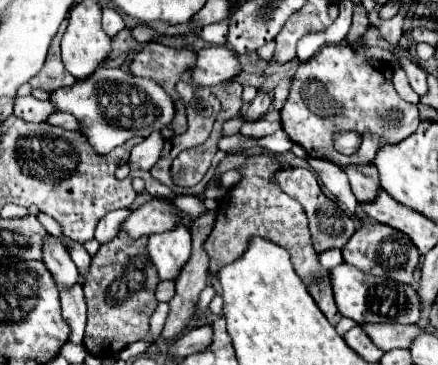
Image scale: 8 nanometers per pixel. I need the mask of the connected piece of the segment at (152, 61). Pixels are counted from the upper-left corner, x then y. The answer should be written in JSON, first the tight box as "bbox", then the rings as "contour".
{"bbox":[130,43,196,101],"contour":[[[150,43],[144,45],[140,53],[136,53],[134,61],[130,63],[130,71],[140,77],[158,77],[158,83],[168,91],[168,95],[178,101],[178,91],[176,83],[182,81],[192,81],[192,69],[195,67],[196,53],[194,51],[176,51],[170,49],[162,43]]]}

